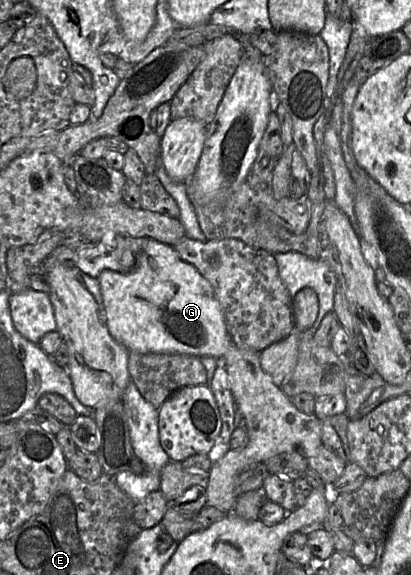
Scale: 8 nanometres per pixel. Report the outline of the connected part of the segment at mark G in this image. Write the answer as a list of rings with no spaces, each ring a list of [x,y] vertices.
[[[149,239],[129,271],[106,269],[97,279],[103,300],[103,321],[111,336],[129,352],[177,353],[223,359],[232,344],[223,308],[212,285],[192,264],[182,260],[173,246]]]

